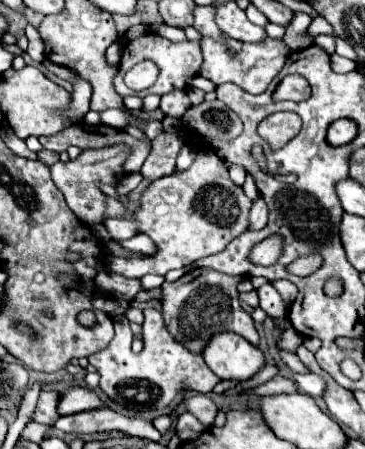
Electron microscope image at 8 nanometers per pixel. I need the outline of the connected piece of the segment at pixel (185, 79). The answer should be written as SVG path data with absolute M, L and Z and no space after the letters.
M148 32L140 38L136 38L134 42L126 44L124 46L124 54L122 54L122 62L120 62L120 68L118 68L118 76L114 78L114 86L116 86L116 92L120 96L130 96L132 90L124 84L124 74L138 62L142 60L152 60L158 64L160 68L160 74L158 74L158 80L156 84L150 87L144 92L138 92L138 96L147 96L149 94L164 95L174 89L188 89L191 85L192 77L199 74L200 66L203 62L203 56L201 51L200 41L188 40L186 42L170 42L166 38L162 38L160 34L154 34L154 32Z

